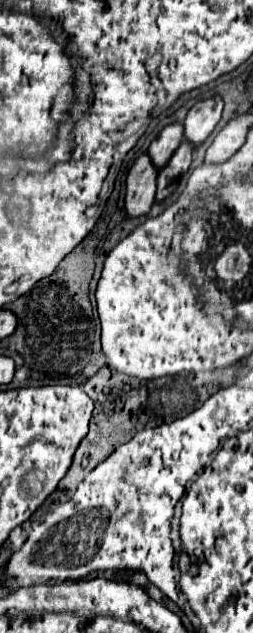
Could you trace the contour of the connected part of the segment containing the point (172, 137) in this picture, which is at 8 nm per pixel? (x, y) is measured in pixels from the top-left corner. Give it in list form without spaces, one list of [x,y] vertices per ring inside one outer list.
[[[172,123],[172,125],[166,125],[160,135],[152,141],[148,153],[154,161],[156,167],[162,167],[164,163],[168,163],[170,155],[176,151],[176,147],[182,143],[182,137],[184,137],[184,127],[182,123]]]

